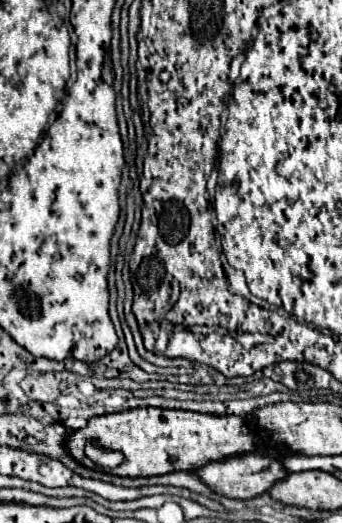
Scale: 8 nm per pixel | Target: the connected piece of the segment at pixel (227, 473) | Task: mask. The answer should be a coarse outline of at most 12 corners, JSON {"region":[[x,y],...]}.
{"region":[[261,454],[211,462],[197,474],[213,492],[261,496],[289,476]]}

